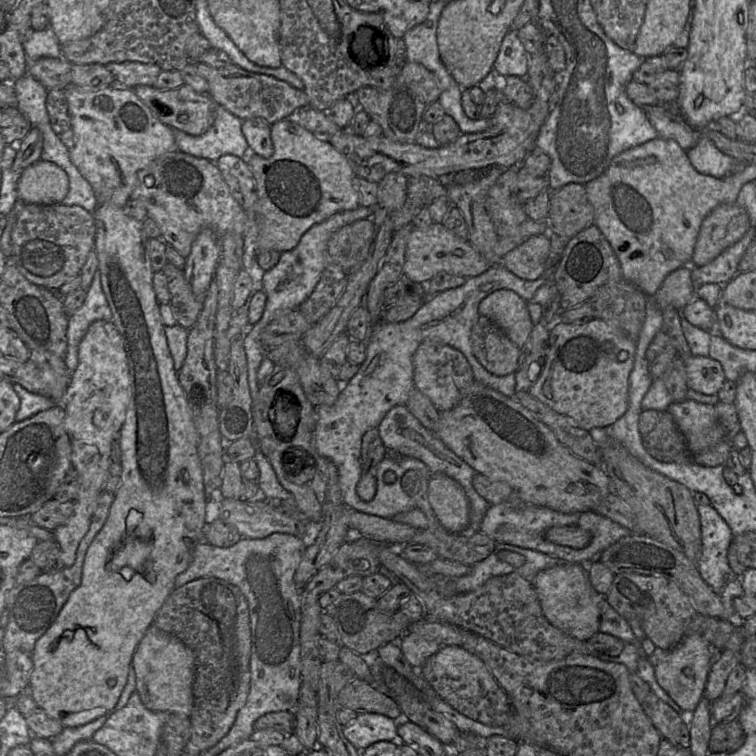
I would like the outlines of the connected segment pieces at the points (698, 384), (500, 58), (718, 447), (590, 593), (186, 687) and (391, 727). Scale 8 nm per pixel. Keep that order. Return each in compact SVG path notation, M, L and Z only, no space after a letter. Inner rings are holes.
M691 356L685 372L688 388L706 395L717 395L726 380L722 365L710 356Z
M510 29L504 36L493 64L502 78L525 78L528 72L528 53L518 37L517 30Z
M685 399L680 402L672 402L666 412L673 416L678 428L685 436L693 462L707 467L715 467L726 463L733 447L724 440L724 431L718 421L715 405Z
M563 563L542 570L531 584L543 615L552 626L580 641L588 641L599 632L601 601L605 597L592 587L586 564Z
M151 625L136 648L132 667L136 674L135 691L147 709L191 716L196 661L193 651L180 639Z
M376 713L358 714L356 719L343 727L346 739L359 751L378 741L398 741L399 723Z

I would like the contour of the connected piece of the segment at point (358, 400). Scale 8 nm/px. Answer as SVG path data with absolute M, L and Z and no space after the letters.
M502 263L492 265L484 273L467 278L462 286L445 290L427 298L418 311L409 319L389 323L383 320L373 328L366 341L366 359L359 365L357 374L347 383L342 385L341 392L335 403L331 406L320 406L317 408L317 421L314 431L314 442L318 454L327 458L335 464L338 470L339 487L341 490L344 505L358 512L378 516L385 519L392 519L395 515L416 508L415 502L402 488L402 477L409 470L416 470L423 477L431 476L427 466L419 459L401 455L388 455L380 463L376 473L376 494L371 501L363 501L357 494L356 487L360 479L361 448L363 435L372 428L377 428L387 412L397 405L406 405L409 395L415 386L413 357L419 345L432 340L447 344L459 350L469 362L475 381L492 388L493 390L507 396L515 394L515 374L507 376L495 376L489 373L475 358L471 346L471 331L479 317L478 306L480 302L494 291L500 289L512 290L526 302L530 302L536 291L546 282L553 279L555 267L547 268L547 271L537 280L523 280L510 272Z

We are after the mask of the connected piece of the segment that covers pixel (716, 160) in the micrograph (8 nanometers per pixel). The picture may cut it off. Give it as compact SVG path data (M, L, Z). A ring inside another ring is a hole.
M700 134L697 145L686 152L694 168L703 175L722 178L736 168L737 160L721 152L706 135Z

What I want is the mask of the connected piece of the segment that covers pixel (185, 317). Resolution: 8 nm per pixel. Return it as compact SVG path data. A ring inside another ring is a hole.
M167 263L163 269L167 288L171 295L171 309L178 325L190 329L196 323L203 308L204 297L197 297L185 278L183 269Z

